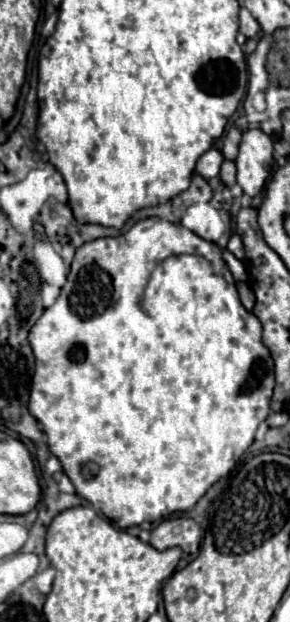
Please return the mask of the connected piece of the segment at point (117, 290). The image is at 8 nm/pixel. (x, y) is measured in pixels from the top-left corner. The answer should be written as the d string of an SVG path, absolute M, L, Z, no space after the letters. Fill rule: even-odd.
M148 217L138 221L128 233L118 237L102 237L88 241L76 249L68 283L62 287L60 297L48 307L36 325L30 329L30 345L36 357L36 373L30 391L30 413L44 425L48 437L48 449L62 463L64 473L76 487L76 493L86 499L96 511L116 521L122 529L140 525L144 521L160 521L176 511L190 511L198 499L238 463L244 451L252 445L258 425L270 415L270 399L274 391L274 361L262 341L262 325L258 317L244 309L240 303L236 281L222 259L222 249L210 243L190 229ZM86 463L98 463L98 473L92 479L84 479L82 467Z

